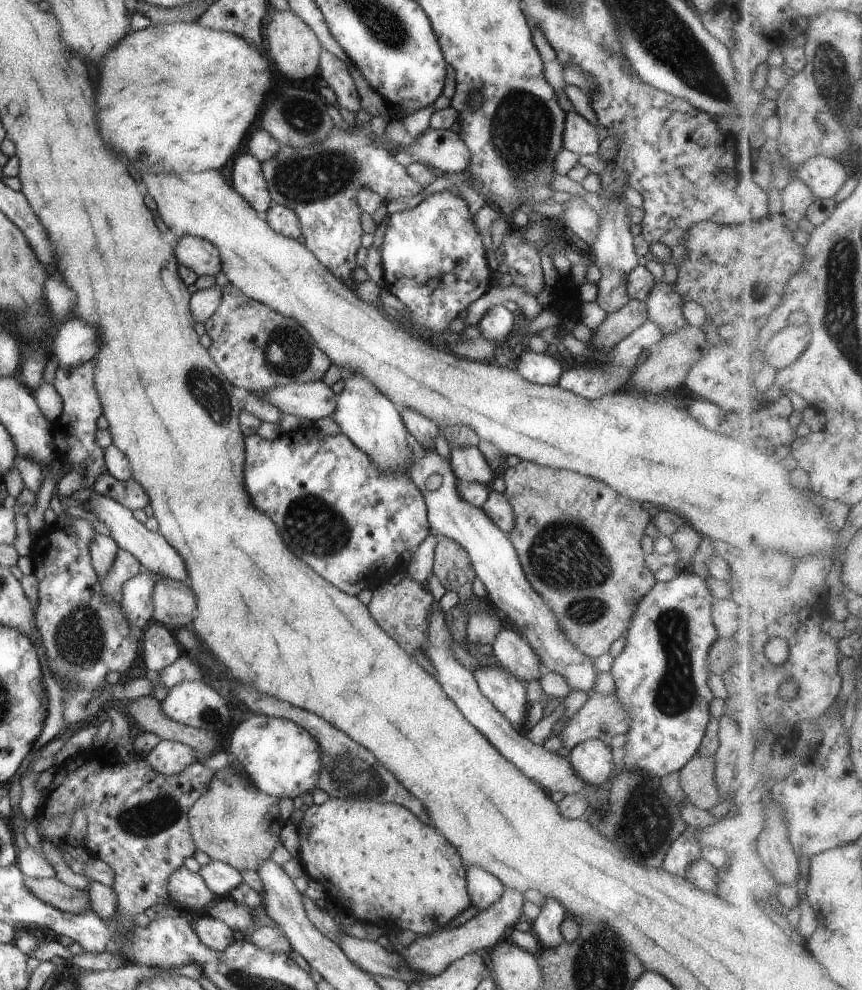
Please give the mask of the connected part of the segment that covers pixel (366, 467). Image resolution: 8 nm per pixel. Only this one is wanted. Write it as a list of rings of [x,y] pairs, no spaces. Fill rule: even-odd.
[[[314,426],[308,429],[298,429],[292,434],[283,433],[276,440],[266,440],[258,433],[244,437],[245,442],[245,467],[243,470],[244,486],[252,504],[256,510],[270,517],[279,530],[285,545],[300,559],[303,560],[314,572],[317,572],[326,582],[333,584],[338,590],[350,596],[356,597],[362,590],[373,591],[382,583],[390,581],[390,578],[402,569],[401,556],[407,550],[417,547],[428,535],[431,534],[431,526],[428,522],[427,506],[424,497],[406,471],[398,470],[392,474],[382,474],[375,468],[369,456],[364,454],[343,433],[337,436],[326,436]]]

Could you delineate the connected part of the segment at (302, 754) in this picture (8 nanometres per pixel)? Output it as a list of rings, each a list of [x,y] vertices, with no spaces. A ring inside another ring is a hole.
[[[261,713],[250,714],[234,730],[230,746],[248,778],[264,794],[294,800],[317,787],[323,757],[320,743],[314,735],[292,721]]]

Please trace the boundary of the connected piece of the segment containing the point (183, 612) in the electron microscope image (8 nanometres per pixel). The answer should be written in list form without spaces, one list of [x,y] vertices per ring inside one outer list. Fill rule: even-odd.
[[[164,577],[156,578],[151,601],[153,602],[154,620],[167,626],[170,630],[176,630],[176,628],[182,628],[182,626],[190,626],[190,622],[192,622],[191,614],[197,608],[197,598],[188,584],[165,579]]]

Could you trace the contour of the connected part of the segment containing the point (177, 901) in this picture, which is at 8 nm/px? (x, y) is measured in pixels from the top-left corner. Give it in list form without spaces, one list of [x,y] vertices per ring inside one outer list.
[[[184,864],[179,866],[168,877],[168,901],[180,909],[202,909],[216,898],[215,894],[206,886],[204,879],[190,871]]]

